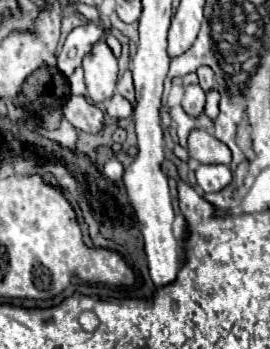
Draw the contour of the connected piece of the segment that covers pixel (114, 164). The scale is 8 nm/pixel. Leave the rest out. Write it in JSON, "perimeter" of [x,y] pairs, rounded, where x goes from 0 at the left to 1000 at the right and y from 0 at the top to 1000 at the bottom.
{"perimeter":[[[407,453],[393,470],[385,470],[385,499],[407,510],[407,516],[452,516],[459,504],[459,476],[437,453]]]}

